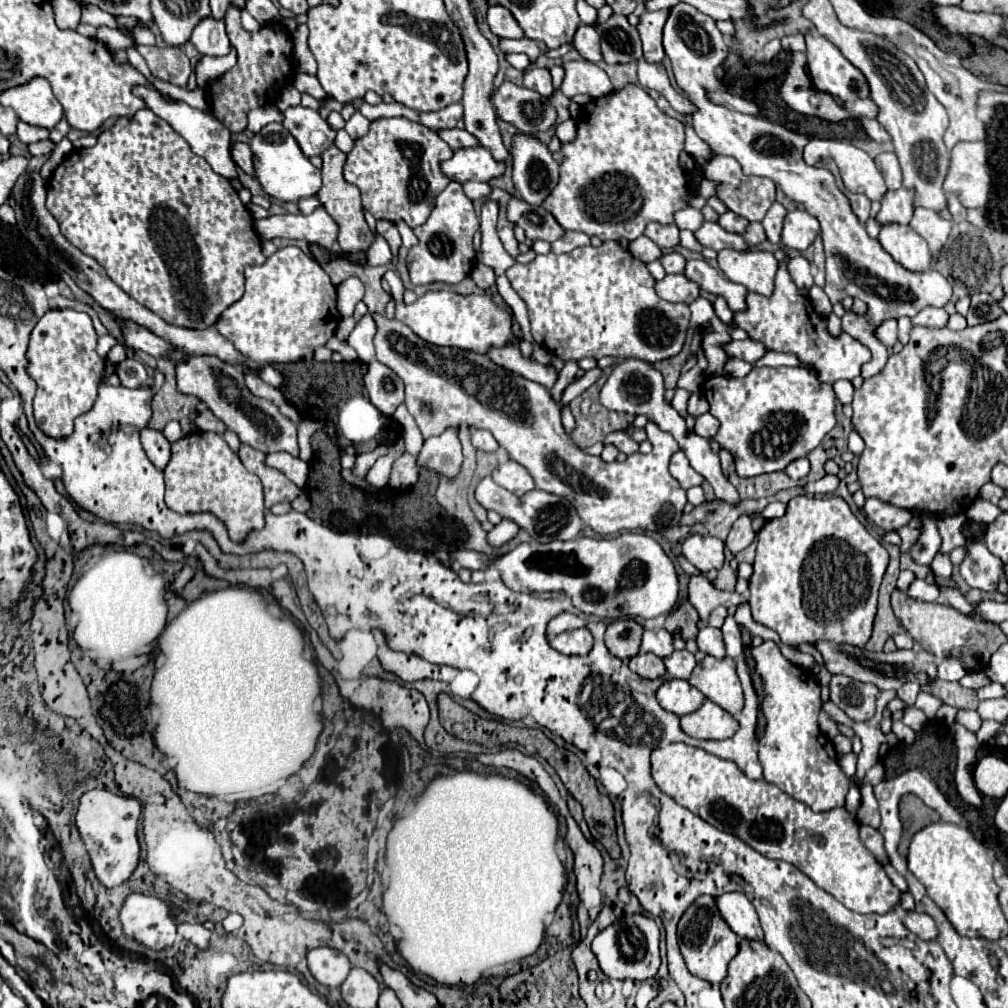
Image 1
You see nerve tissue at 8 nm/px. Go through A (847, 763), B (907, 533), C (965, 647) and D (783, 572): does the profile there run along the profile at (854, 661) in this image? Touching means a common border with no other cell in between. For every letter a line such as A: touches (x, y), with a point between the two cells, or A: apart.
A: apart
B: apart
C: touches (931, 653)
D: touches (838, 643)

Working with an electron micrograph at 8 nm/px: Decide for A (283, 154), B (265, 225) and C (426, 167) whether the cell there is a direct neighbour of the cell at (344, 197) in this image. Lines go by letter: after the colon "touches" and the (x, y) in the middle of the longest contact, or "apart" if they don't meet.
A: touches (321, 180)
B: touches (334, 222)
C: touches (352, 184)

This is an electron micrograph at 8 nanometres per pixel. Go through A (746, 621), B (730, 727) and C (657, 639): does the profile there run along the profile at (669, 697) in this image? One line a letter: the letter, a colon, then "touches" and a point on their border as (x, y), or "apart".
A: apart
B: touches (693, 710)
C: apart

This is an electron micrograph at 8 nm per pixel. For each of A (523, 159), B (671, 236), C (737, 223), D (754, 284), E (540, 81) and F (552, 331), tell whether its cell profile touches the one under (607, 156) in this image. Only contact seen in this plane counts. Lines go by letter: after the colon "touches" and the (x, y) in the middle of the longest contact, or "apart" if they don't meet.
A: touches (555, 186)
B: touches (656, 222)
C: apart
D: apart
E: apart
F: touches (610, 239)

